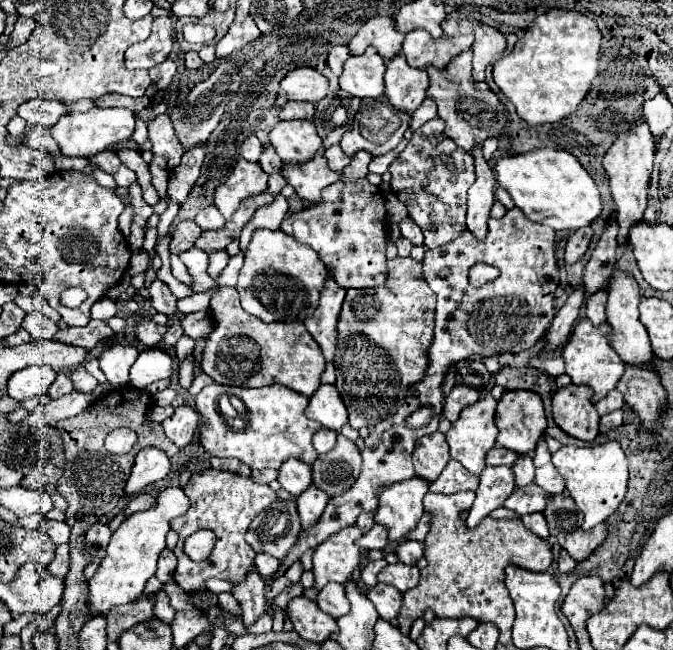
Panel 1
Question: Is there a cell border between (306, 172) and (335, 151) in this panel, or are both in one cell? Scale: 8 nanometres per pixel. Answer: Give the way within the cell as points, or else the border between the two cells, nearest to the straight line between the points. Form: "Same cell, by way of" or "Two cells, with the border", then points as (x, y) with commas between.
Two cells, with the border (321, 153), (325, 156), (329, 169), (332, 169), (336, 172), (342, 172)

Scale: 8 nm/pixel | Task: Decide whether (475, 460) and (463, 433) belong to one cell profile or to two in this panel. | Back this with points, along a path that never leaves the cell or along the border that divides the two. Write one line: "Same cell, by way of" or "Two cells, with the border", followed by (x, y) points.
Same cell, by way of (469, 447)

